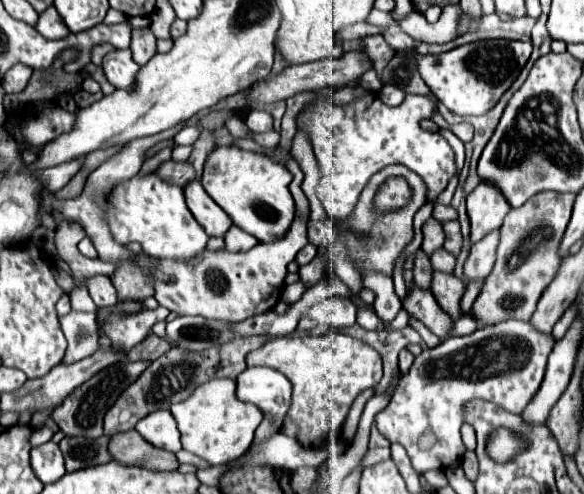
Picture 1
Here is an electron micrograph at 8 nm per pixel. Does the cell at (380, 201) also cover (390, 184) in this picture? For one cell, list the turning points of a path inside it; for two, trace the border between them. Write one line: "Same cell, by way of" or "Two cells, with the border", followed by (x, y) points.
Same cell, by way of (387, 191)

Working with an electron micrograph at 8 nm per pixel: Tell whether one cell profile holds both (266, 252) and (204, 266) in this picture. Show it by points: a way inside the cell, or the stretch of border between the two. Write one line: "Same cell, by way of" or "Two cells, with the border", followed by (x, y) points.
Same cell, by way of (235, 259)

